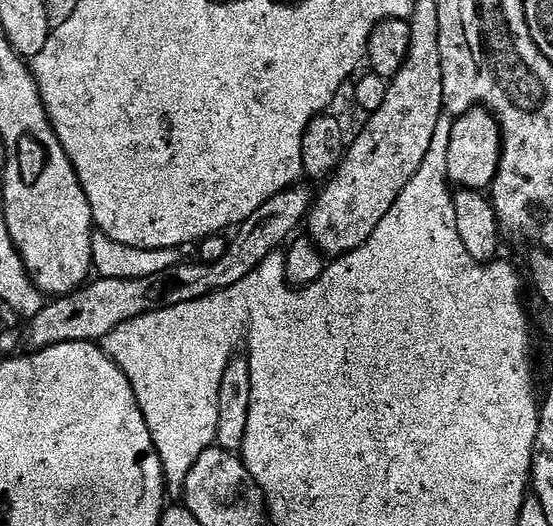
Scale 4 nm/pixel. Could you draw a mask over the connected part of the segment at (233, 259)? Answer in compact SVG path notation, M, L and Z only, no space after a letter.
M295 184L290 189L282 190L276 196L272 196L272 200L268 200L268 204L260 204L260 208L256 208L256 212L252 212L252 216L248 216L248 220L244 220L241 226L233 231L234 238L229 239L230 247L228 252L224 252L224 256L218 262L204 262L201 260L187 262L187 260L181 260L174 267L166 268L162 272L156 272L155 275L136 279L95 277L82 289L74 290L71 294L63 294L47 301L42 311L34 318L29 319L28 326L30 327L26 326L24 330L25 345L31 351L35 351L55 346L61 342L92 342L98 344L108 336L108 332L120 328L122 322L132 320L136 316L144 316L153 310L162 310L165 306L188 304L192 300L200 300L204 296L220 292L224 288L232 288L232 284L240 284L240 280L244 280L244 276L248 276L256 268L260 268L260 264L269 254L275 253L275 251L285 247L291 241L292 235L295 233L293 230L301 222L303 225L307 221L311 205L312 194L309 194L302 187L302 184Z

